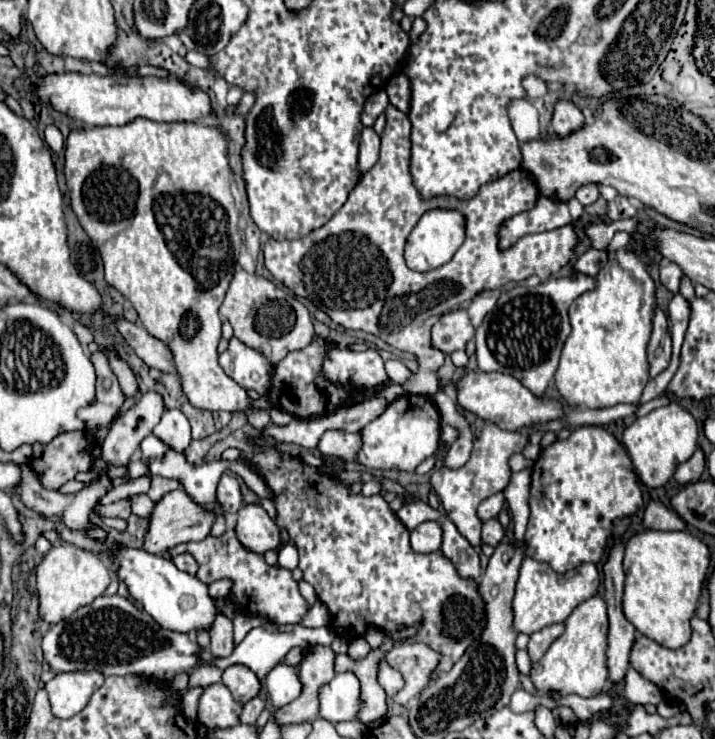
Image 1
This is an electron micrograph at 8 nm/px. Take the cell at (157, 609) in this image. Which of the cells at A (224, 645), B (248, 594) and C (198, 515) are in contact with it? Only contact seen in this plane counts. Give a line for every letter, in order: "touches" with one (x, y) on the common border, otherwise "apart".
A: touches (212, 621)
B: touches (201, 580)
C: touches (151, 553)

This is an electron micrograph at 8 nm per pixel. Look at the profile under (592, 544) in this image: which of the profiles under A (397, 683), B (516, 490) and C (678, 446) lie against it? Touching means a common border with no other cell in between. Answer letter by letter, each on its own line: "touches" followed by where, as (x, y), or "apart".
A: apart
B: touches (528, 504)
C: touches (630, 462)

